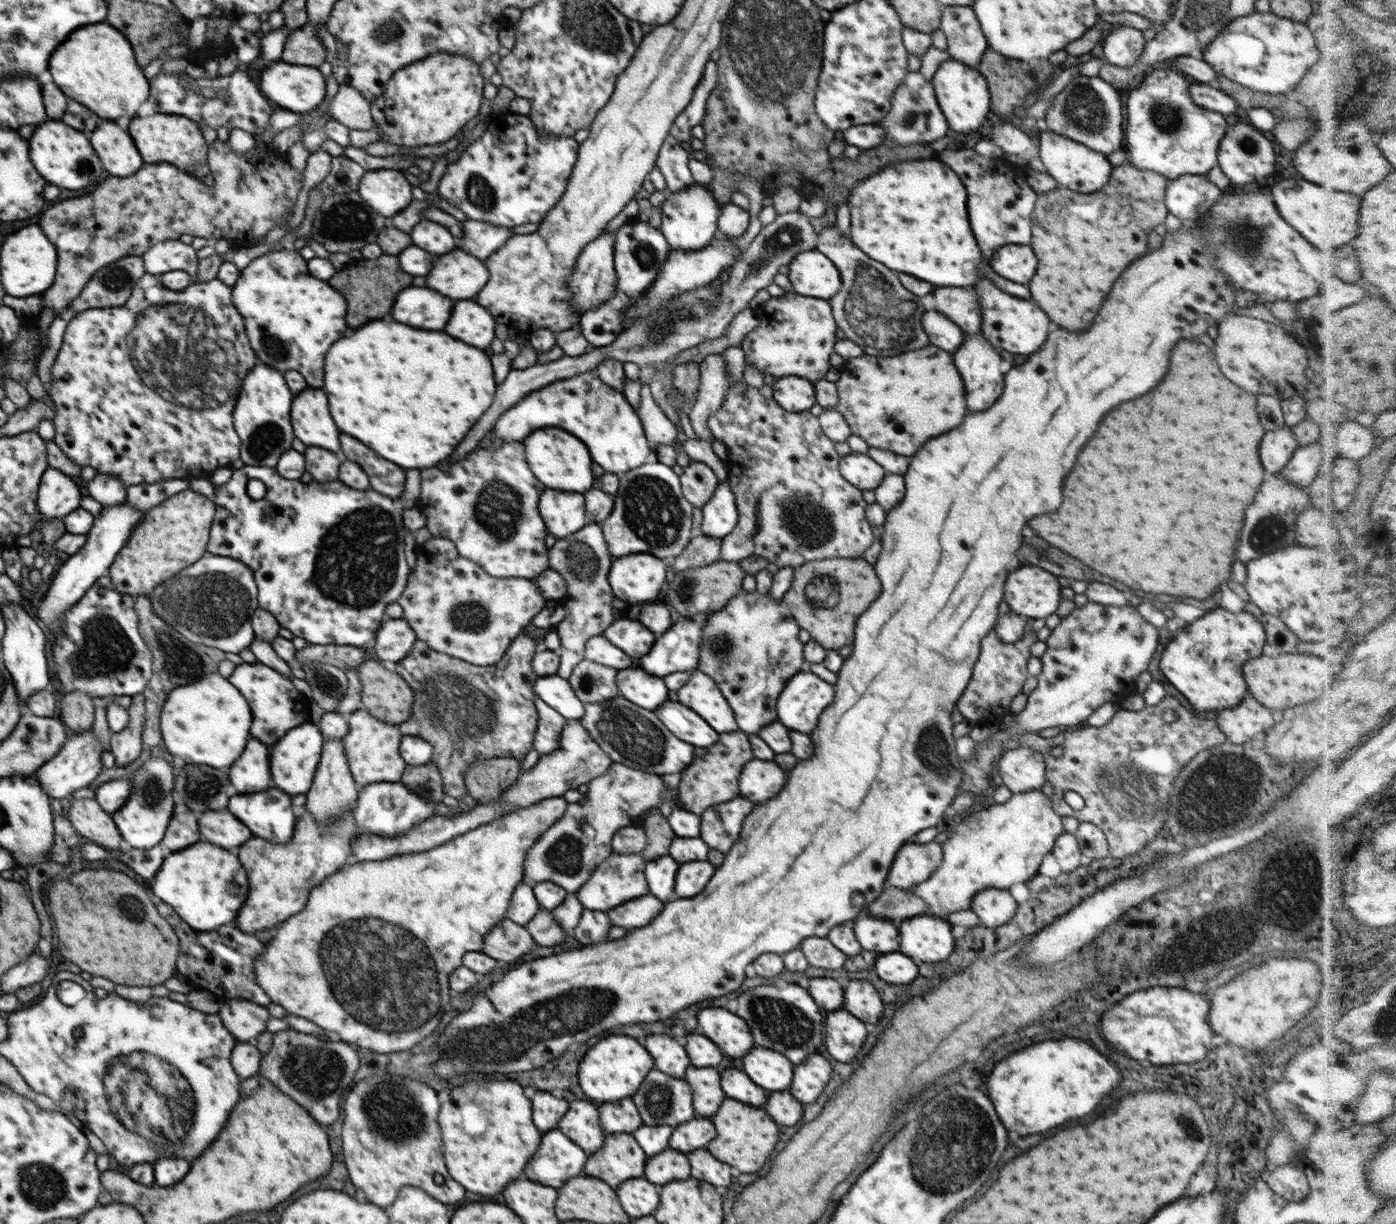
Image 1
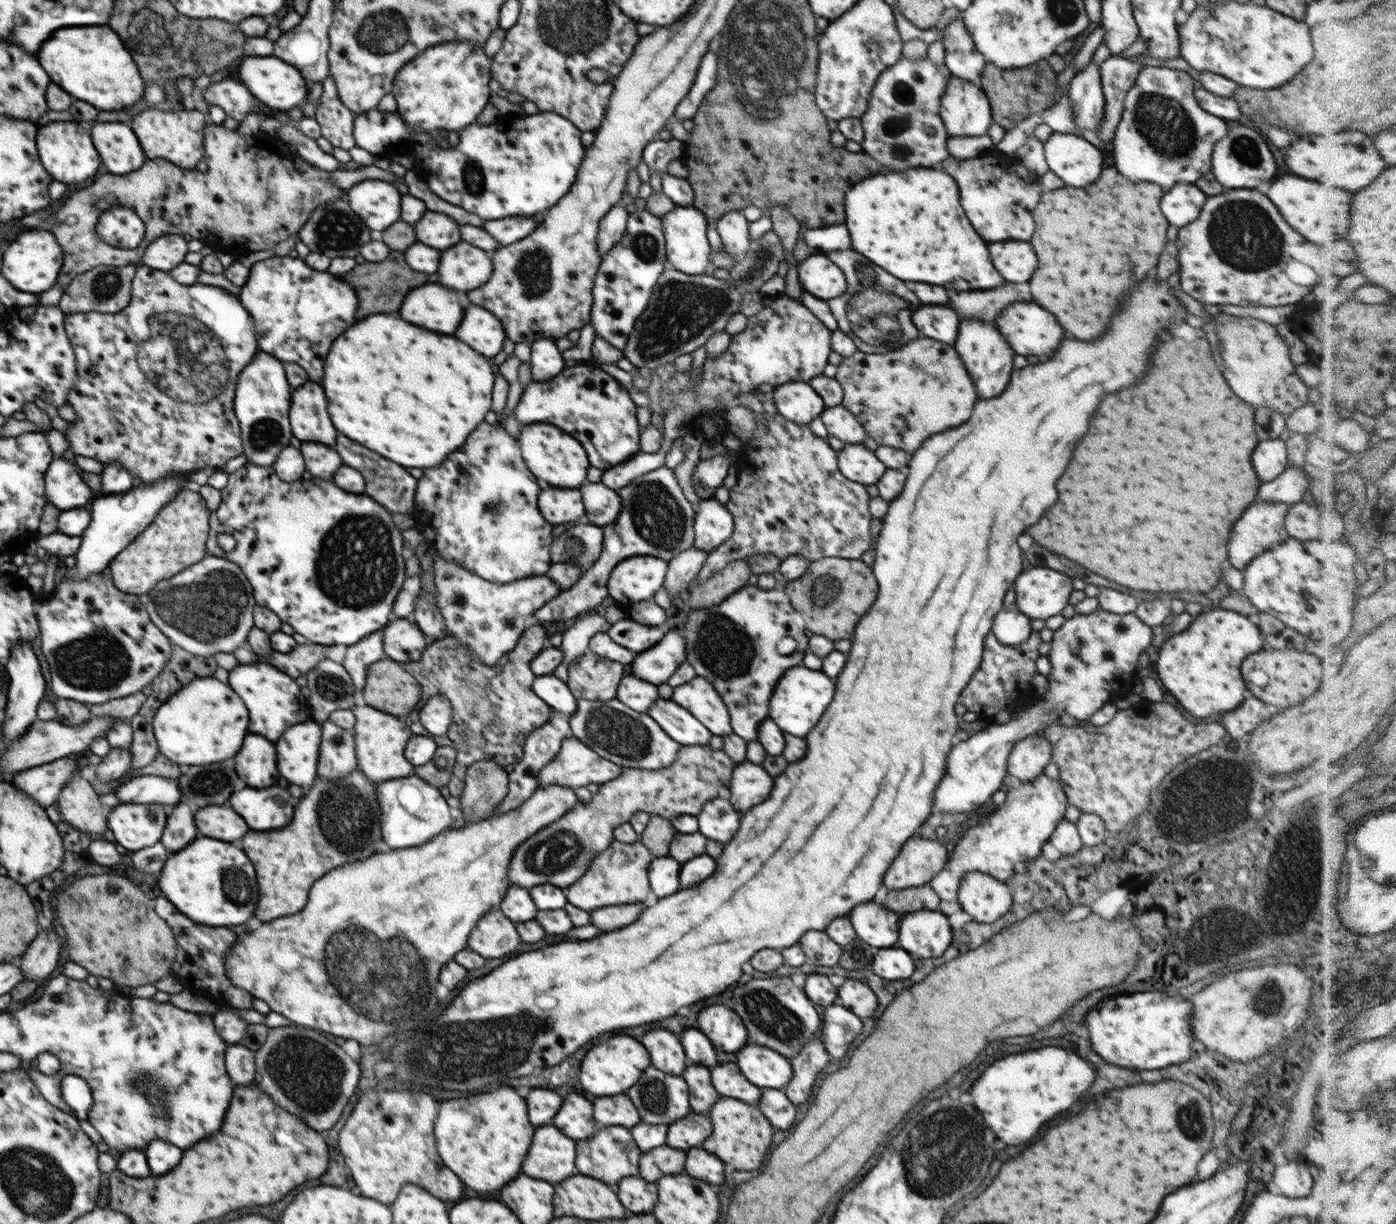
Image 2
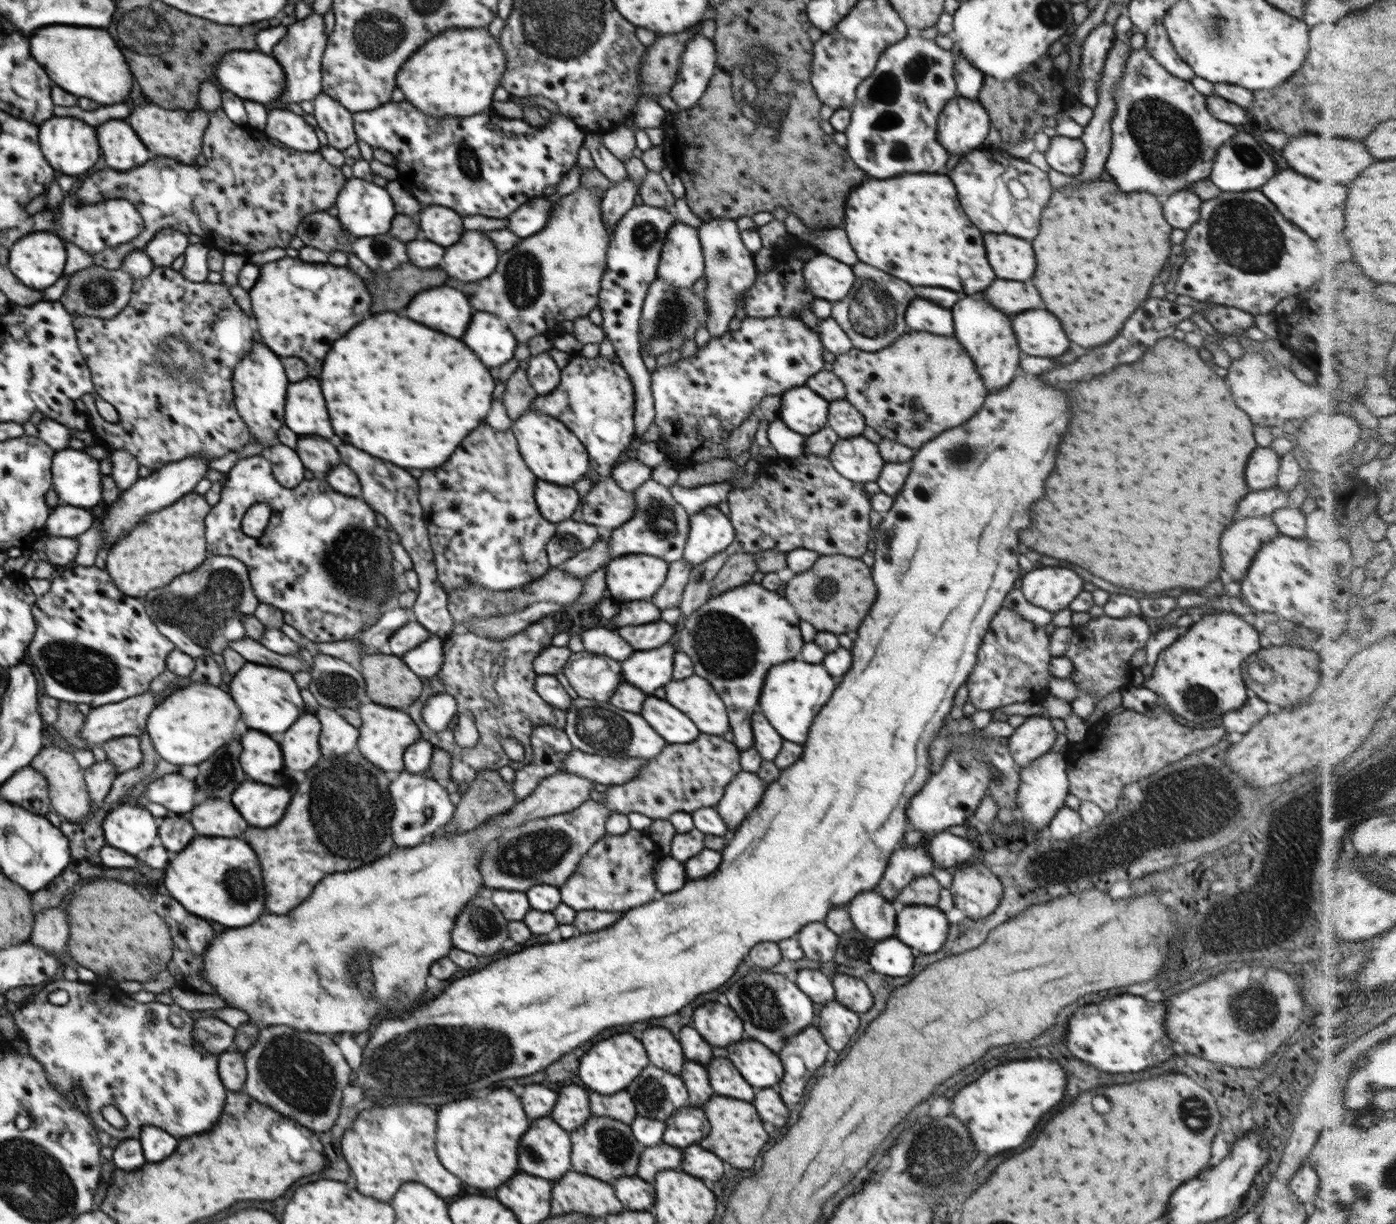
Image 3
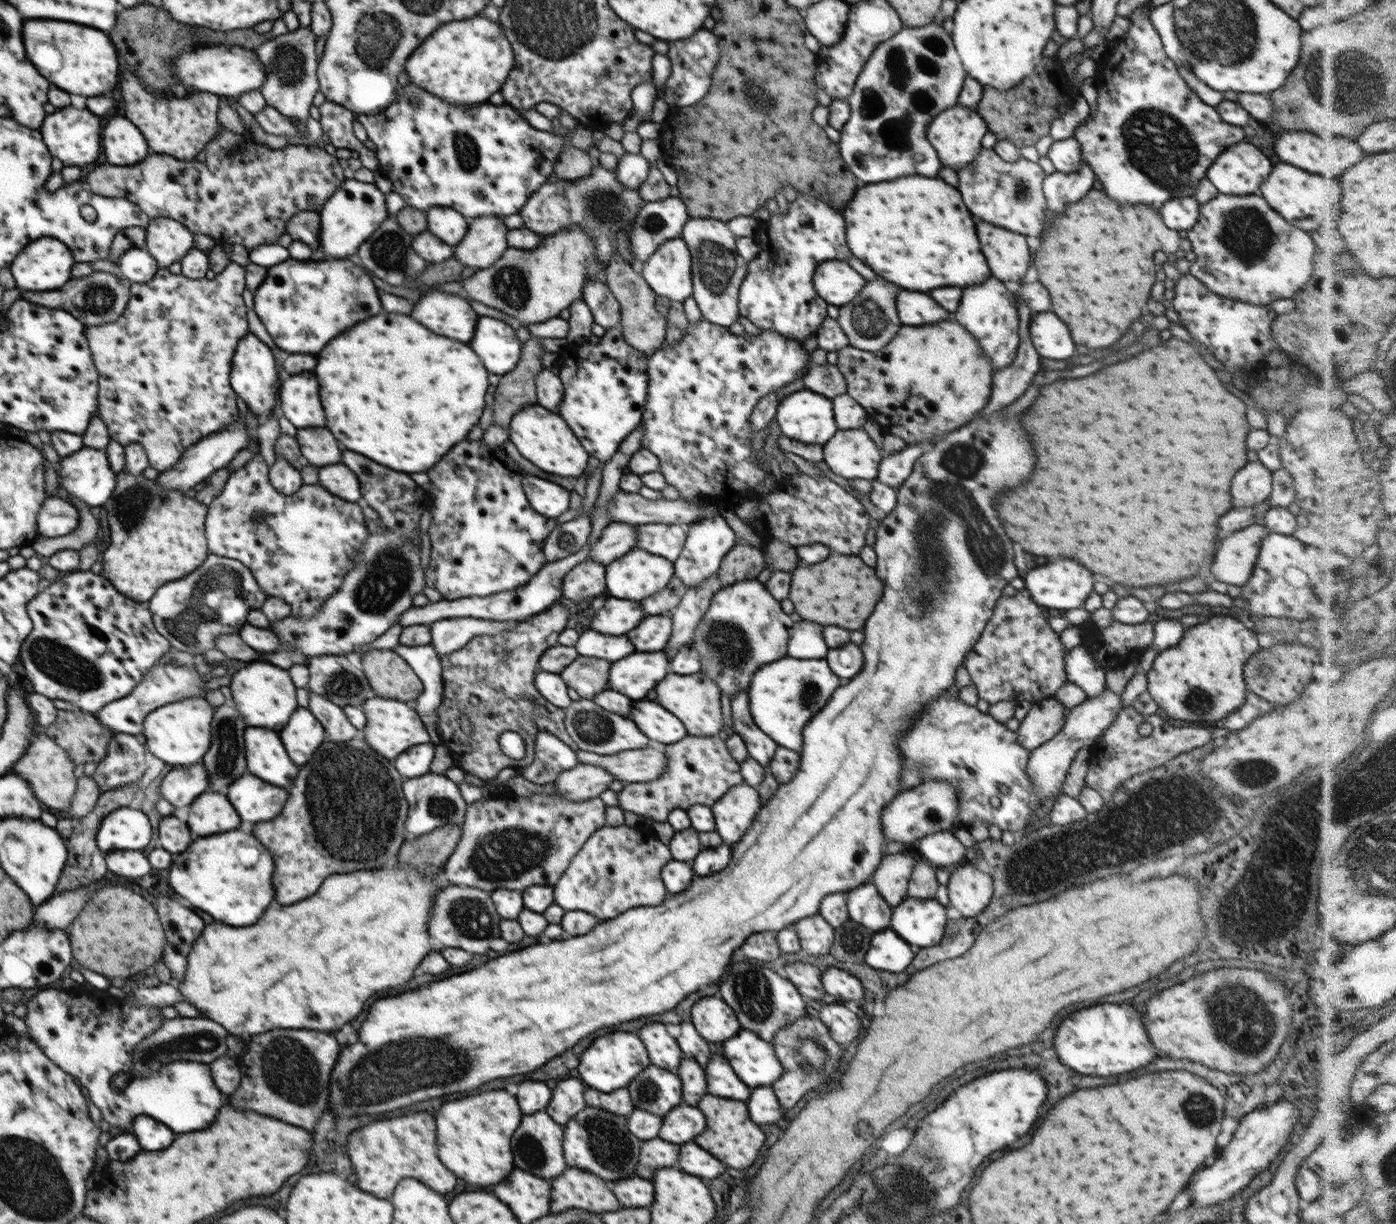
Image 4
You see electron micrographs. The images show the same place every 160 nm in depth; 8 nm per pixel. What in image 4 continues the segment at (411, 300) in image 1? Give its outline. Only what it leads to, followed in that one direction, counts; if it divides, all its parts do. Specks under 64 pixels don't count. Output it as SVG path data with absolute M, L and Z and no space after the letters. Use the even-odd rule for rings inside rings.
M448 292L424 294L410 312L410 316L434 330L436 334L460 342L470 342L478 320L478 314L472 310L468 300Z

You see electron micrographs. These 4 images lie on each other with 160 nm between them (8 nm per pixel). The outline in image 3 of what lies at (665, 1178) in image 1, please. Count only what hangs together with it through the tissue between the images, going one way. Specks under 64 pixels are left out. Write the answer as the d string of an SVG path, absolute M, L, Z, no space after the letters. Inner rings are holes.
M658 1144L652 1148L646 1148L640 1156L638 1164L638 1176L650 1184L654 1184L654 1176L662 1170L676 1170L682 1164L682 1150L672 1148L668 1144Z

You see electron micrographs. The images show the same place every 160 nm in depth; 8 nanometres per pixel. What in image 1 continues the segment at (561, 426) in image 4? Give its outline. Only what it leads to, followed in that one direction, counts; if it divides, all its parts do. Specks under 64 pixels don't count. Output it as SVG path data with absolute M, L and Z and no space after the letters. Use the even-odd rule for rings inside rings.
M556 427L537 429L524 440L524 446L526 446L525 458L534 476L548 488L562 492L586 492L592 488L594 474L592 474L590 452L586 444L580 442L570 432Z

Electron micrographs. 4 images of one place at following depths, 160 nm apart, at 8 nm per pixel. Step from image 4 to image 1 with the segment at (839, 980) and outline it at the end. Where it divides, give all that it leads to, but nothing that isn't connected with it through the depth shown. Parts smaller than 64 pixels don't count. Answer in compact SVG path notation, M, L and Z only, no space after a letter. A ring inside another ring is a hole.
M852 980L844 992L844 1009L852 1016L860 1018L862 1022L872 1022L872 1024L878 1022L884 1006L880 994L874 990L872 984L864 980Z

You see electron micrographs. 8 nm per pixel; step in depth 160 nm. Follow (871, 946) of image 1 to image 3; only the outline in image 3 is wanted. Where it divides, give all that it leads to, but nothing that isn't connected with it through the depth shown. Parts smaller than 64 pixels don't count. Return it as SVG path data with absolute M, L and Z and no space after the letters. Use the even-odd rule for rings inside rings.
M873 890L861 892L846 906L857 932L872 940L884 940L894 936L897 913L892 902Z

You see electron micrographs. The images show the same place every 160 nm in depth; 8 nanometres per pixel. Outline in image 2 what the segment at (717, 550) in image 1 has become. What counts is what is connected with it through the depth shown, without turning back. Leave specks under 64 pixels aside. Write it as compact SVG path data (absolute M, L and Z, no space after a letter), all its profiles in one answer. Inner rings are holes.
M692 546L668 561L664 586L672 592L671 596L676 596L682 588L687 588L690 580L697 578L708 555L705 550Z

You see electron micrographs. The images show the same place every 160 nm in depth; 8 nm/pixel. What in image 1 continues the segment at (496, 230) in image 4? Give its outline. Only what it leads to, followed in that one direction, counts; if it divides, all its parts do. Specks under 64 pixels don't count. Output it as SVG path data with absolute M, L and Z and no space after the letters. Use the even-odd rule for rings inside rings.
M454 250L438 258L438 262L428 274L430 282L426 286L432 290L438 290L448 298L464 300L464 298L476 296L488 278L490 274L482 260L462 250Z

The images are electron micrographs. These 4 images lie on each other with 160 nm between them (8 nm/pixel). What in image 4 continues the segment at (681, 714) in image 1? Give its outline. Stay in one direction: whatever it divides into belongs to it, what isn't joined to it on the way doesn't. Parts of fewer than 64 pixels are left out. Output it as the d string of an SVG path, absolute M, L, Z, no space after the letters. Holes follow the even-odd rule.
M652 700L633 701L629 714L650 740L671 745L687 735L684 723Z

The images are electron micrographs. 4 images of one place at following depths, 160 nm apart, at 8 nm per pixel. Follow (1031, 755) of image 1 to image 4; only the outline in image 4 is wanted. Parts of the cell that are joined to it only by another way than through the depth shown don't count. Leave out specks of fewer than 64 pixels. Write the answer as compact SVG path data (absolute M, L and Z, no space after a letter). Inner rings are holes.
M1055 697L1034 701L1020 723L1018 742L1026 750L1034 750L1054 738L1064 726L1066 706Z

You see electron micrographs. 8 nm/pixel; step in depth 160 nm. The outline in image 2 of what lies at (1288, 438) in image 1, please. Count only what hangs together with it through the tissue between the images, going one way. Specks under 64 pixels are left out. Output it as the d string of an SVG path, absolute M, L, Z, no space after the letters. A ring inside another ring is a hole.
M1275 438L1260 444L1260 448L1252 454L1252 464L1262 482L1274 480L1286 467L1289 466L1287 446L1284 440Z

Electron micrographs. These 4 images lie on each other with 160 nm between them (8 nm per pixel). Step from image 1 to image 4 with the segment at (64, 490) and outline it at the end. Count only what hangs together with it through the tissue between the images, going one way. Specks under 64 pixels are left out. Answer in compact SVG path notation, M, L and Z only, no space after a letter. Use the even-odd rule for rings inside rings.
M82 447L60 462L62 486L94 510L109 500L117 473L110 469L105 450Z

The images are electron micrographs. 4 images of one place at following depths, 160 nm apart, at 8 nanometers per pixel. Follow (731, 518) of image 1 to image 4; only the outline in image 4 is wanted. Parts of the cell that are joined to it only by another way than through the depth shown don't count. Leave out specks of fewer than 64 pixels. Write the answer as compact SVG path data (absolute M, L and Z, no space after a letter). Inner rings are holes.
M720 515L704 517L692 522L686 529L686 540L681 550L681 555L673 561L675 574L687 588L698 588L706 583L712 575L716 576L722 559L730 552L730 549L738 543L734 532Z

